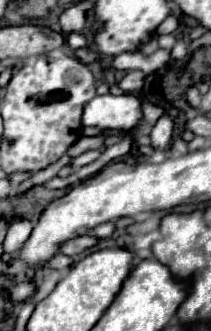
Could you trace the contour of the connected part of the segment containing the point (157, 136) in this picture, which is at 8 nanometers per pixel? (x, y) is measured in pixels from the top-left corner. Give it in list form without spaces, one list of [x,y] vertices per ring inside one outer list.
[[[163,113],[151,129],[151,147],[165,151],[173,133],[175,133],[175,119],[169,113]]]

